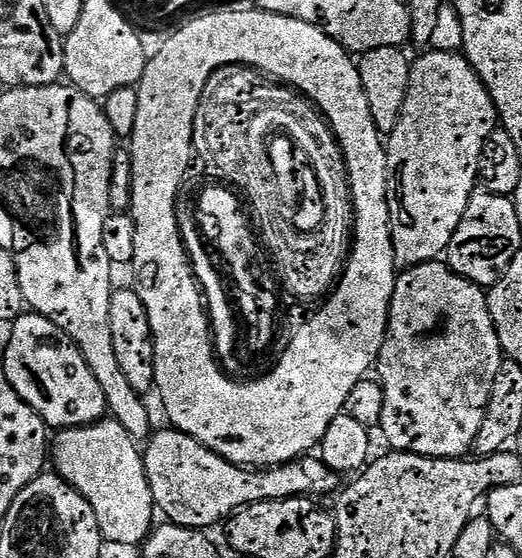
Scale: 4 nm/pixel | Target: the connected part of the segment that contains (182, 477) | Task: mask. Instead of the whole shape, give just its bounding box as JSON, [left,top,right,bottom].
[143,431,338,530]

